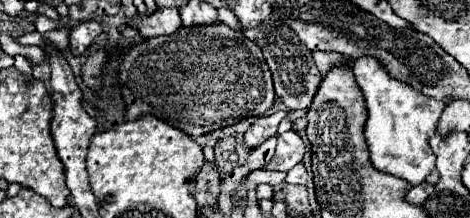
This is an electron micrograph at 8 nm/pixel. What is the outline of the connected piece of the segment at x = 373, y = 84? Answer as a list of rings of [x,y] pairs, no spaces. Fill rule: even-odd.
[[[369,55],[353,61],[353,75],[363,91],[369,113],[365,123],[365,139],[375,169],[403,177],[411,185],[423,183],[431,169],[435,169],[435,155],[429,147],[429,137],[437,129],[437,121],[445,109],[445,103],[441,105],[441,101],[425,97],[411,85],[389,77],[389,73],[385,73],[385,65]]]

